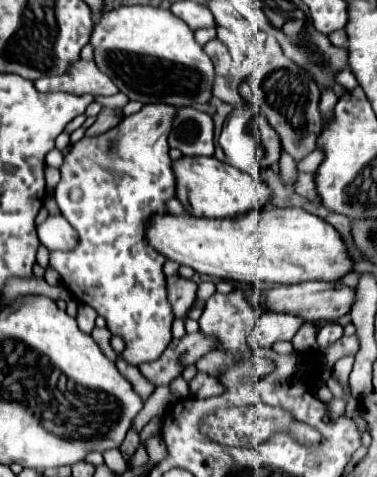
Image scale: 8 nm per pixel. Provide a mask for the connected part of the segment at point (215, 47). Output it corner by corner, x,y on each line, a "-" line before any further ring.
215,37
215,39
211,39
211,41
205,45
205,51
209,53
209,57
213,57
217,75
227,75
227,73
229,73
229,67
231,67
231,57
229,57
227,47

